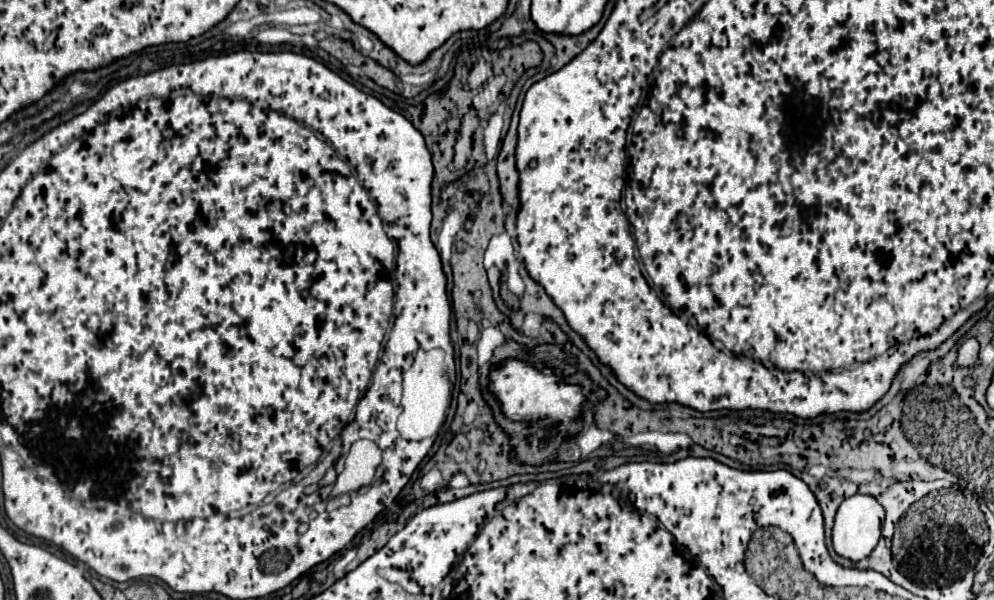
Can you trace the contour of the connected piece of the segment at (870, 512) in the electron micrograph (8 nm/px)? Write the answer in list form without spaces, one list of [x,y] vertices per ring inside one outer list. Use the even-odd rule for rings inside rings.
[[[854,494],[854,496],[846,498],[836,512],[834,528],[832,528],[832,546],[834,546],[836,554],[850,558],[854,562],[866,558],[878,544],[882,520],[884,520],[884,508],[874,496]]]

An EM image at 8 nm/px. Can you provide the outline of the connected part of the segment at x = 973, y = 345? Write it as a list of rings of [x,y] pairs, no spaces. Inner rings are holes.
[[[966,338],[958,348],[958,364],[960,366],[972,366],[978,358],[978,340]]]

